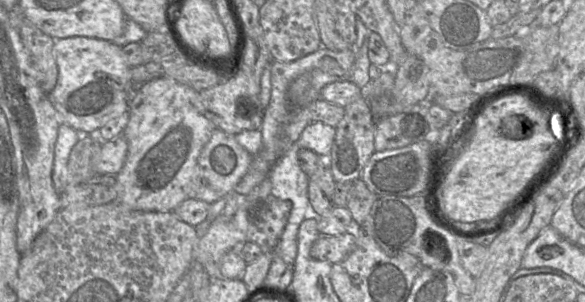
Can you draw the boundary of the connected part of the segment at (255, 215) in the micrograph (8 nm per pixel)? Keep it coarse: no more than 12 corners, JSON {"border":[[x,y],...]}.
{"border":[[270,194],[250,211],[247,241],[274,251],[292,202]]}

